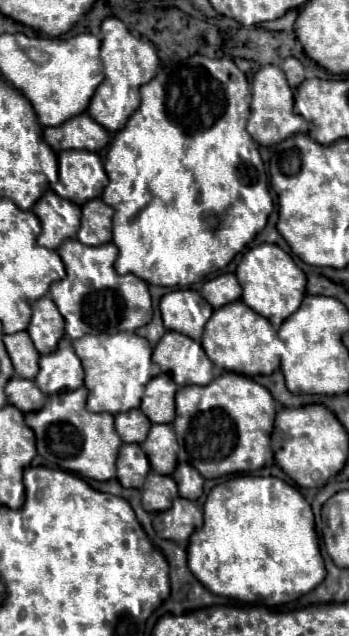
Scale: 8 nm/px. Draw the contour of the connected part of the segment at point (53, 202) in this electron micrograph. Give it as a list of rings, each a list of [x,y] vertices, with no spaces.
[[[47,191],[35,205],[33,213],[41,221],[37,243],[47,249],[57,249],[65,239],[75,239],[81,223],[81,207]]]

